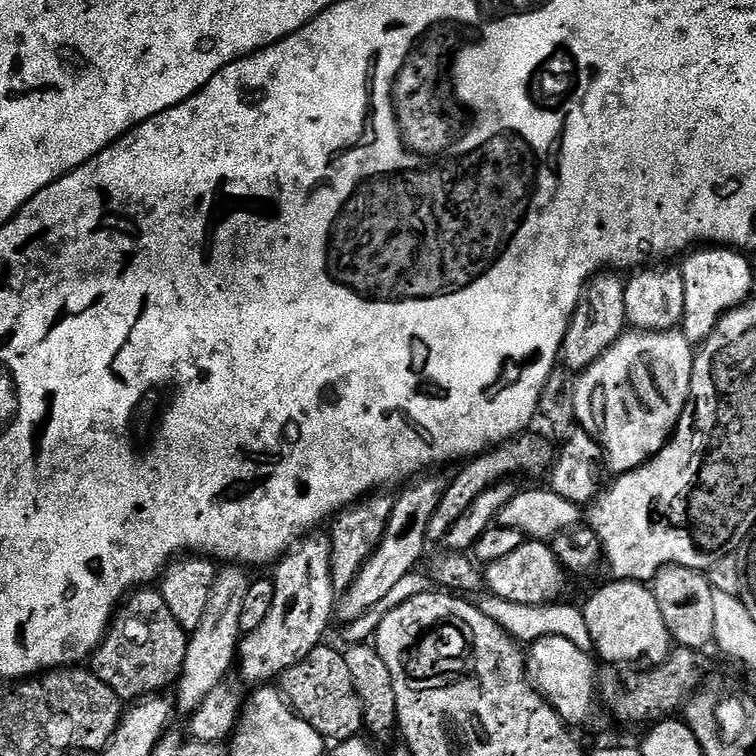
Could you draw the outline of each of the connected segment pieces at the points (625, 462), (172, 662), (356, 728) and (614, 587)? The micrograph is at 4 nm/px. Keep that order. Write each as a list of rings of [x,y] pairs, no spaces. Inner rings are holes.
[[[625,331],[623,336],[599,356],[588,367],[588,371],[579,373],[575,381],[574,406],[579,427],[585,432],[595,434],[604,445],[604,455],[609,469],[613,473],[633,472],[646,461],[656,456],[668,444],[688,405],[690,382],[692,381],[692,362],[694,346],[684,337],[683,331],[638,332]]]
[[[145,586],[121,603],[113,624],[90,657],[90,671],[106,682],[122,702],[136,702],[171,689],[180,679],[186,662],[189,633],[178,626],[170,606],[155,587]]]
[[[321,646],[310,650],[302,662],[290,666],[290,670],[280,675],[278,687],[292,711],[310,722],[310,726],[314,726],[320,736],[339,742],[361,735],[364,728],[364,707],[354,690],[350,666],[346,666],[344,652],[340,648]]]
[[[613,579],[611,583],[602,585],[582,604],[595,655],[601,661],[604,659],[608,666],[662,663],[672,653],[674,641],[670,630],[666,630],[666,622],[662,622],[662,610],[658,610],[658,602],[654,602],[651,587],[635,580]]]

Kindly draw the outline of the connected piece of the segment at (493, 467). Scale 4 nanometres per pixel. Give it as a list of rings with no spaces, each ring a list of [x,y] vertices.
[[[521,434],[512,437],[511,440],[504,441],[503,444],[497,444],[495,448],[478,456],[471,457],[463,465],[464,468],[455,477],[451,477],[446,494],[442,498],[442,502],[438,502],[438,510],[434,510],[434,518],[430,518],[430,530],[428,531],[429,541],[443,541],[444,536],[451,527],[454,526],[458,515],[456,508],[456,500],[469,502],[478,498],[487,488],[494,487],[500,481],[512,478],[519,478],[525,472],[528,476],[540,476],[549,471],[552,467],[554,459],[554,444],[547,436],[528,436],[529,434]]]

